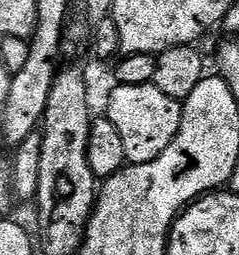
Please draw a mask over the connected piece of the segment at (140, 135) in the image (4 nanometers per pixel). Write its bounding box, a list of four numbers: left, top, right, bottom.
[105,83,182,165]

